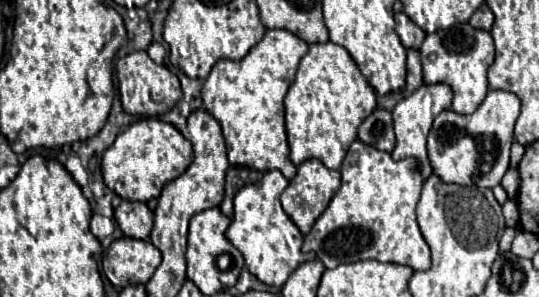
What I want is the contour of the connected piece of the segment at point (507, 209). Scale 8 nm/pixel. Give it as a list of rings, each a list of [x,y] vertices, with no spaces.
[[[507,200],[503,204],[503,216],[505,216],[505,224],[509,228],[519,228],[519,224],[517,224],[517,220],[519,220],[519,208],[517,208],[517,204],[513,200]]]

